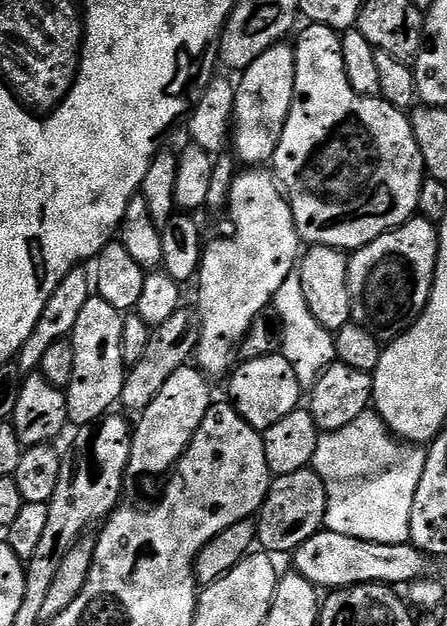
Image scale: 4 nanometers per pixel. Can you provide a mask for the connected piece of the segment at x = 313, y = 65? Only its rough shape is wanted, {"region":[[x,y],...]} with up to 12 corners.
{"region":[[342,33],[295,40],[271,161],[306,245],[417,215],[409,116],[355,94]]}

